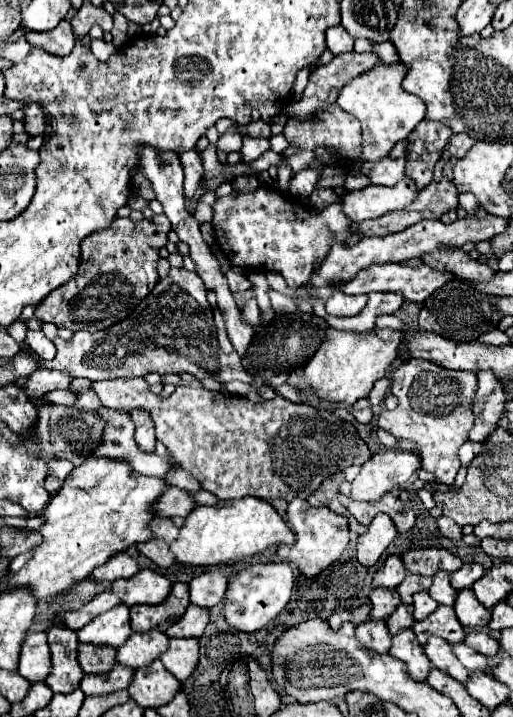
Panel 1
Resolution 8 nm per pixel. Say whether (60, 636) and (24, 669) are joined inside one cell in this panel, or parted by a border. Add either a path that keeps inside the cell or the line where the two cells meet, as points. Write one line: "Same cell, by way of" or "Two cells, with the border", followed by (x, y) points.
Two cells, with the border (45, 682), (45, 679), (49, 676), (52, 667), (51, 652), (48, 646), (46, 632)

